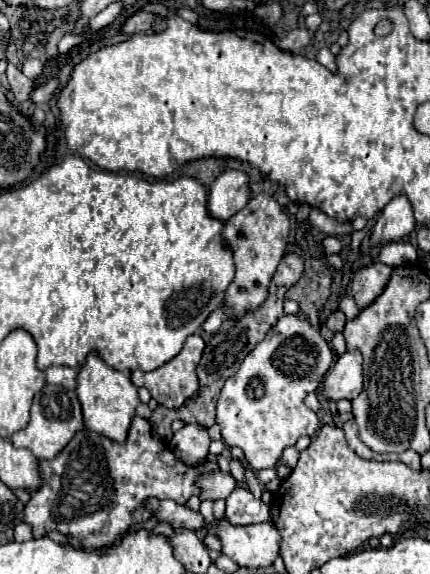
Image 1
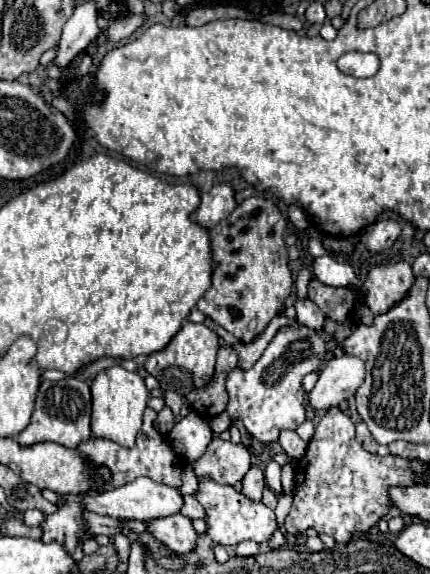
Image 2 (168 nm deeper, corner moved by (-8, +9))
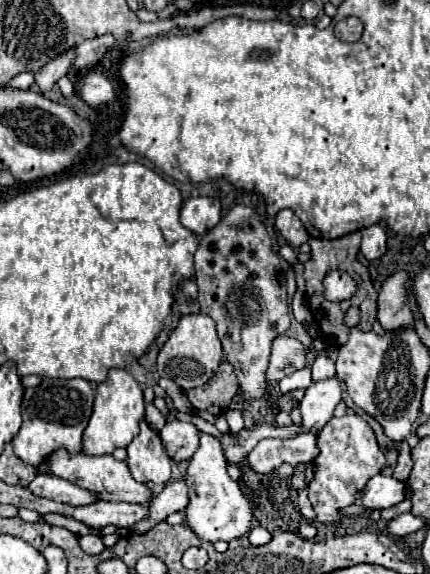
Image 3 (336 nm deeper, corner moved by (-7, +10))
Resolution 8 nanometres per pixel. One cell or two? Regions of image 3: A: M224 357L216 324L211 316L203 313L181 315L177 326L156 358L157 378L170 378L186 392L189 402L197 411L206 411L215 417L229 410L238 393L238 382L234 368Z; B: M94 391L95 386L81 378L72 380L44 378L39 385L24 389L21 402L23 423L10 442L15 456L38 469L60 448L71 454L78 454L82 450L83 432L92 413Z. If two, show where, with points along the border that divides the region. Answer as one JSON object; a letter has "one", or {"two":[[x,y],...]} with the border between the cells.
{"A":{"two":[[222,361],[203,385],[192,387],[185,391]]},"B":"one"}

